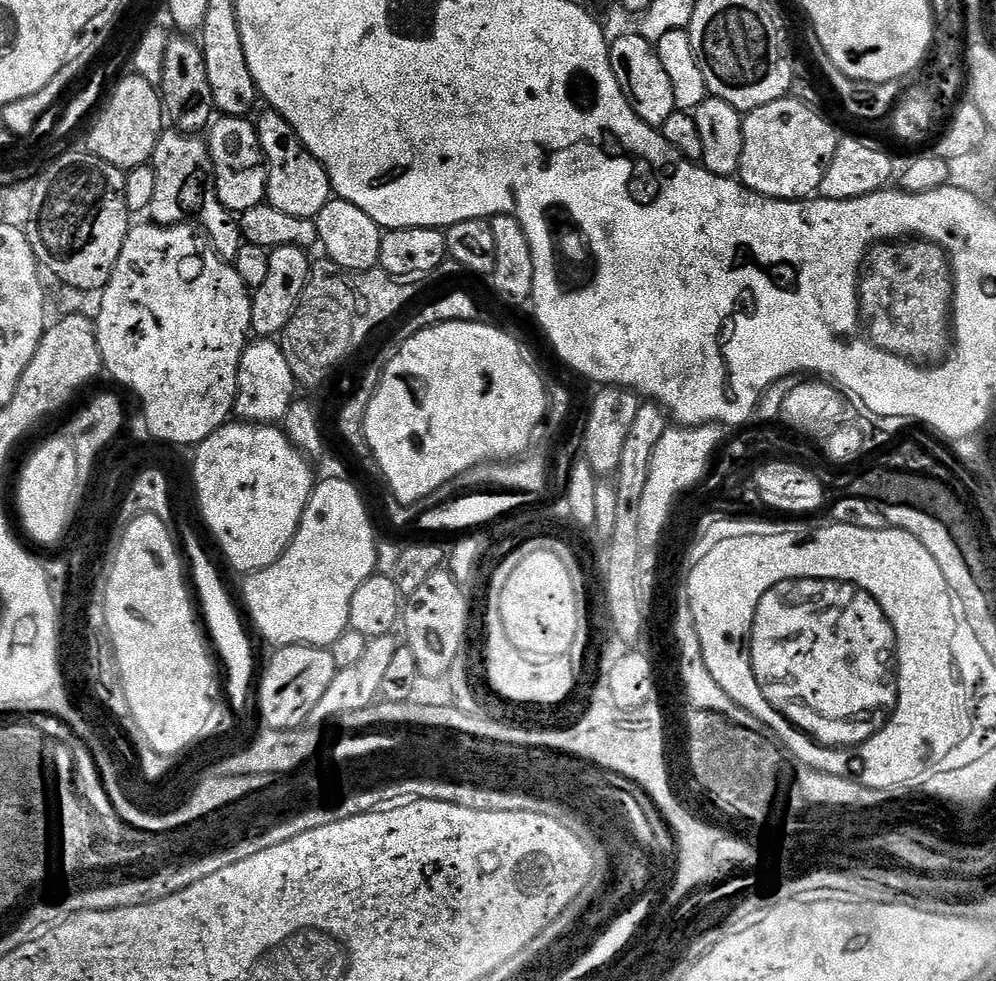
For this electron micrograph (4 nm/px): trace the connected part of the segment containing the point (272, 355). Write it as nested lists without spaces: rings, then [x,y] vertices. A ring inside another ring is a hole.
[[[256,338],[244,347],[238,362],[238,390],[236,391],[235,415],[249,424],[279,425],[286,410],[290,410],[298,396],[298,385],[286,354],[282,354],[279,343],[272,338]]]

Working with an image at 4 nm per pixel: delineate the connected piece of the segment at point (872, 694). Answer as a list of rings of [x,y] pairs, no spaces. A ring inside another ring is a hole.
[[[783,580],[778,582],[778,586],[774,586],[770,590],[766,590],[766,594],[762,594],[762,602],[758,602],[758,610],[752,619],[752,631],[750,633],[750,651],[752,654],[752,669],[754,670],[754,678],[758,678],[758,686],[762,688],[762,694],[766,694],[766,702],[770,702],[770,706],[774,706],[776,712],[780,712],[801,732],[805,732],[807,736],[812,737],[817,744],[825,744],[827,748],[847,748],[855,750],[861,744],[866,743],[871,736],[876,733],[884,723],[891,718],[892,711],[896,709],[896,635],[894,634],[894,626],[890,626],[890,622],[886,618],[884,608],[878,606],[878,602],[866,590],[862,590],[853,584],[847,584],[841,580]]]

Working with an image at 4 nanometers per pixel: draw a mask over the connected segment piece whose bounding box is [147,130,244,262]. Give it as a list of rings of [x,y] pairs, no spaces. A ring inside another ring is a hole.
[[[165,130],[160,136],[150,163],[156,182],[154,198],[150,201],[147,211],[151,223],[161,226],[183,224],[189,218],[196,218],[192,216],[200,216],[199,227],[203,228],[205,236],[216,247],[216,253],[223,260],[235,261],[238,250],[244,244],[244,235],[240,229],[239,219],[230,209],[222,206],[218,198],[207,139],[196,134]]]

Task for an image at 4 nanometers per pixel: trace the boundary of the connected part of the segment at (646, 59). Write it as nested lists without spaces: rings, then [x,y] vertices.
[[[639,34],[620,36],[617,40],[611,41],[608,57],[622,94],[626,94],[634,114],[638,114],[642,122],[646,122],[652,128],[659,128],[662,122],[666,122],[666,118],[670,118],[672,112],[677,111],[674,89],[670,87],[670,77],[666,75],[653,41]]]

